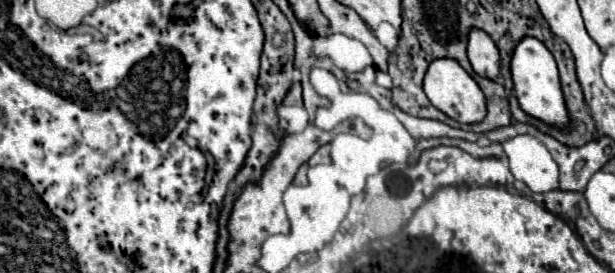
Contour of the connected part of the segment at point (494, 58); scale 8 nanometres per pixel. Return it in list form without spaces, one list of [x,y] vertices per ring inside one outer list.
[[[472,28],[470,30],[470,42],[468,42],[468,58],[474,68],[474,72],[482,78],[496,80],[500,74],[500,52],[494,44],[494,40],[482,32]]]

